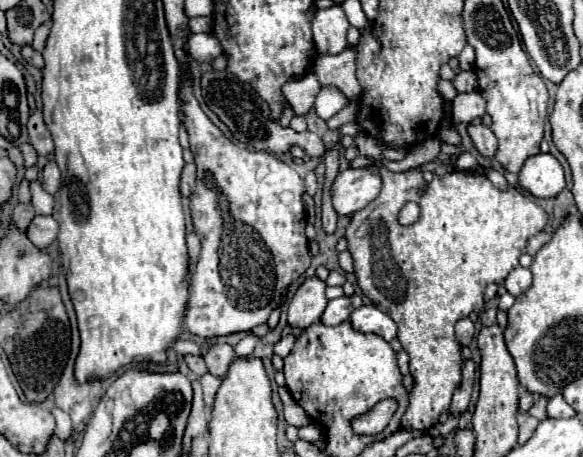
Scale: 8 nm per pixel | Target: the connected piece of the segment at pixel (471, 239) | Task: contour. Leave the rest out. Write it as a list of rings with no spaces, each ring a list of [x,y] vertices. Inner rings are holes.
[[[378,164],[368,168],[380,174],[382,190],[372,204],[352,216],[350,226],[346,228],[348,252],[354,258],[354,274],[360,290],[398,324],[398,340],[410,356],[414,388],[410,392],[410,406],[402,416],[402,428],[424,430],[436,424],[440,414],[450,410],[452,396],[460,386],[462,356],[460,344],[454,336],[454,324],[470,312],[484,308],[484,288],[490,282],[500,284],[506,280],[506,276],[518,266],[518,258],[526,252],[526,240],[546,226],[548,216],[518,188],[506,192],[496,190],[486,176],[474,172],[436,176],[420,196],[418,188],[424,184],[420,168],[410,168],[406,172],[390,172]],[[406,202],[416,202],[420,206],[420,218],[412,226],[398,224],[398,212]]]

